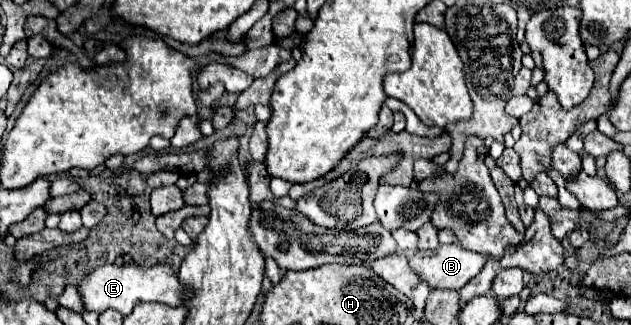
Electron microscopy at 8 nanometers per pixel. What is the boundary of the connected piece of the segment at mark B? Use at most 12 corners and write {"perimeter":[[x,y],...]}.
{"perimeter":[[458,243],[408,257],[430,289],[462,289],[486,255]]}

